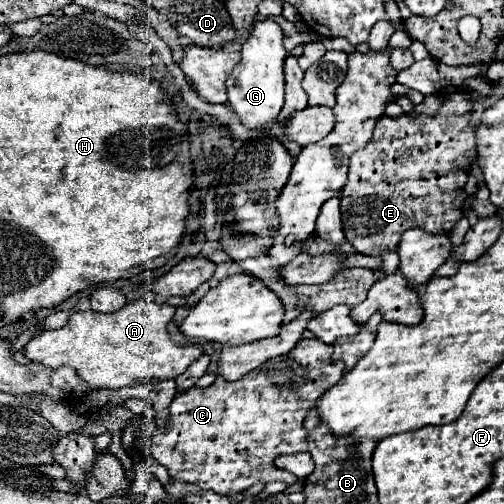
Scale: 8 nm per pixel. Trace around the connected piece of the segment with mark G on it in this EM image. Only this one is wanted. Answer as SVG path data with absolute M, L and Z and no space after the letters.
M271 18L257 20L249 38L241 48L241 62L235 66L231 76L227 78L227 94L229 104L239 116L241 124L247 128L259 128L263 124L275 122L285 96L285 80L283 80L283 64L287 58L287 50L283 46L283 30Z

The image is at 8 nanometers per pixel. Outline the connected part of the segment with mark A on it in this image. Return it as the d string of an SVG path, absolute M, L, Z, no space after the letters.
M141 298L125 304L119 312L73 312L71 324L59 330L47 330L25 346L25 356L49 368L71 366L91 388L123 388L169 380L187 370L203 348L179 346L171 340L169 322L175 316L175 306L159 304L151 298Z

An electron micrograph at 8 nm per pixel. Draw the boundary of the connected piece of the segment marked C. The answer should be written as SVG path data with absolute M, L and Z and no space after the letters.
M301 340L291 354L277 356L275 360L269 360L255 372L249 372L243 376L243 380L227 382L217 380L209 388L191 388L187 392L177 392L173 398L169 410L171 420L167 430L155 430L151 434L151 446L149 452L161 466L167 468L171 478L187 480L191 484L197 484L203 490L213 490L215 494L239 494L247 488L251 488L257 480L273 482L281 480L287 484L297 482L297 476L279 470L275 466L275 458L283 454L295 454L307 450L307 432L303 428L303 420L307 412L315 406L315 402L321 398L323 392L327 392L331 386L335 386L343 378L345 364L331 360L333 346L325 344L321 340Z

